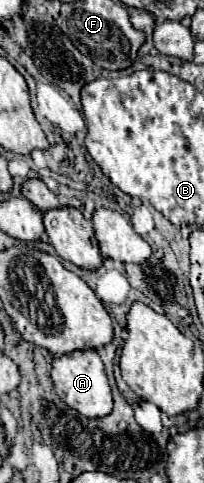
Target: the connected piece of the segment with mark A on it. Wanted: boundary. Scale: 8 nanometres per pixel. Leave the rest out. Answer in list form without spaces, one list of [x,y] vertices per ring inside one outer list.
[[[75,352],[71,356],[53,358],[51,372],[55,394],[73,410],[77,410],[85,418],[105,418],[113,410],[113,396],[107,382],[107,374],[103,362],[97,352]]]

